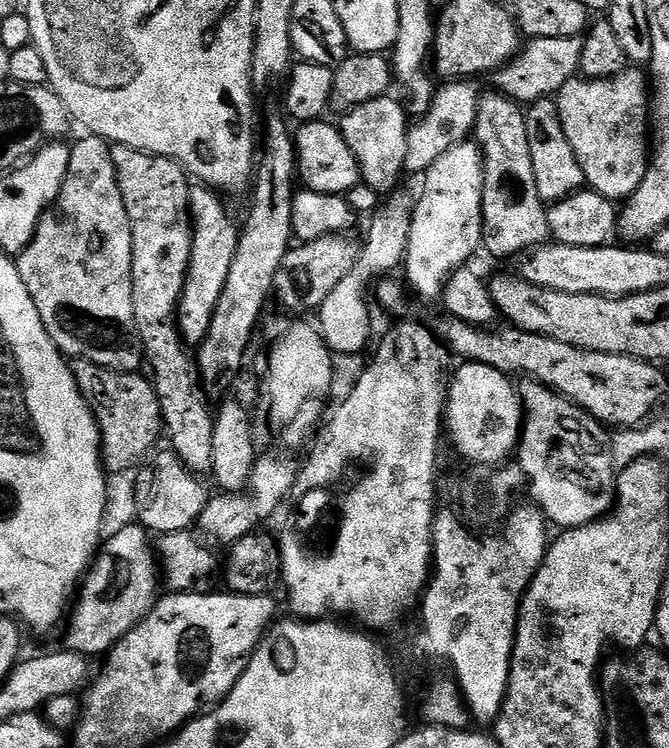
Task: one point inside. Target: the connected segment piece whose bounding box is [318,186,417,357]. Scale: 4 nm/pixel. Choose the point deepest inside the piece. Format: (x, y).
(345, 321)

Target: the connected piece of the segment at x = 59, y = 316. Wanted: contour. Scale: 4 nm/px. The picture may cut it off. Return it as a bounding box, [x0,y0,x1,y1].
[15,135,142,372]

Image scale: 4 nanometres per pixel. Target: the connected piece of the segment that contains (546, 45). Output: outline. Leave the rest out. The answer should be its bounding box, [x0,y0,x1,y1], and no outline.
[494,36,583,106]

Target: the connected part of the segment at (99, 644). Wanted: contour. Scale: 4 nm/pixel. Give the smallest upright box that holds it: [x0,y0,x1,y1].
[67,523,162,657]

